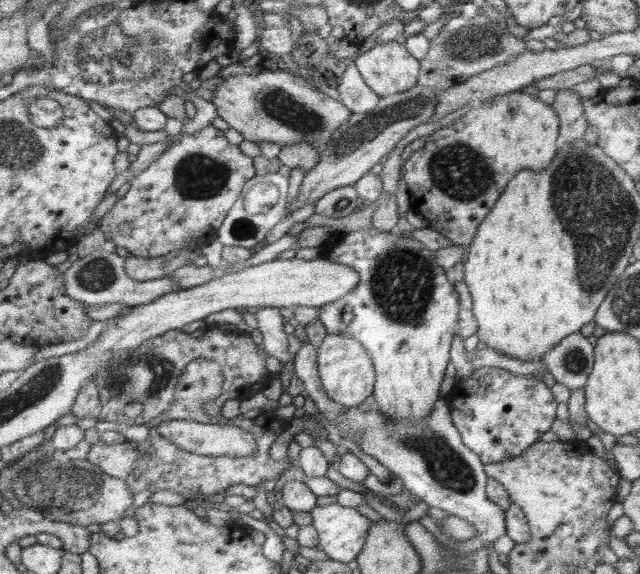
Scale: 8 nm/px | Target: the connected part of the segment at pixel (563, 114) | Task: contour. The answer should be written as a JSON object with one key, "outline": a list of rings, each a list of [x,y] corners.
{"outline":[[[557,88],[550,107],[556,112],[558,118],[559,141],[573,144],[573,140],[581,140],[588,124],[575,90]]]}

